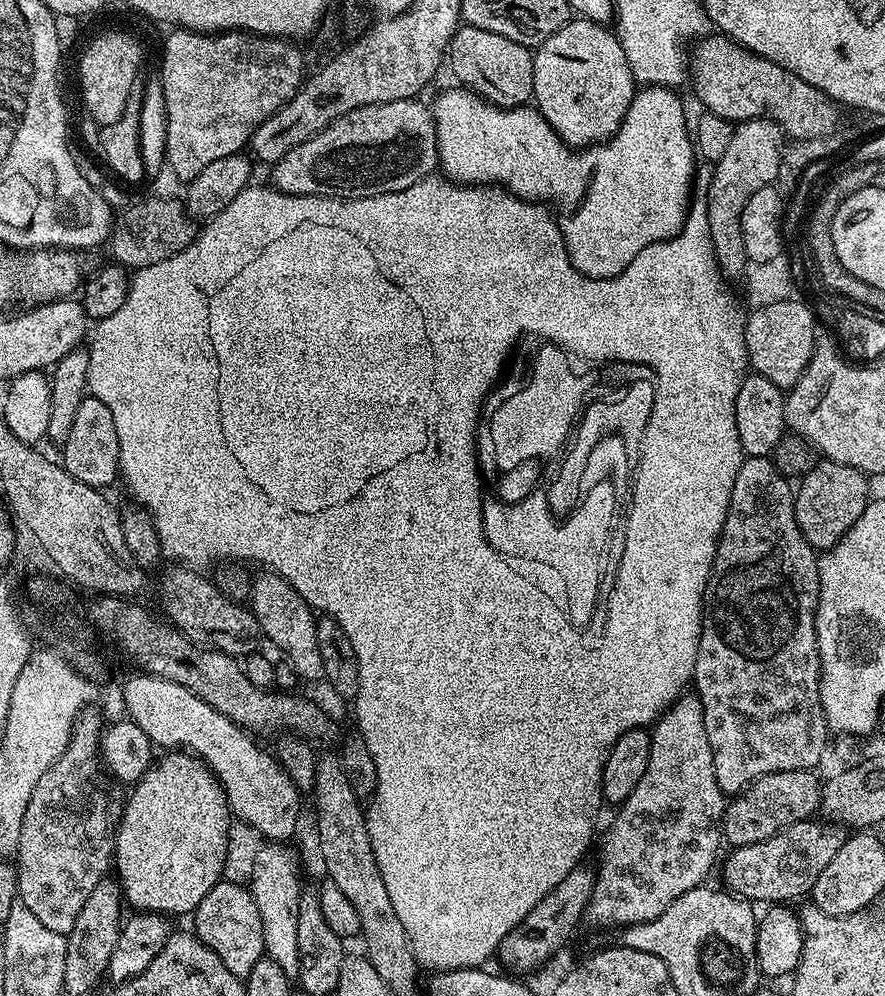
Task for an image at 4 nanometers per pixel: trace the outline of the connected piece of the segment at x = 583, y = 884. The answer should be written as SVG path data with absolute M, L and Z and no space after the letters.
M578 866L574 870L570 870L570 874L566 874L566 878L562 878L562 882L558 882L558 886L554 886L554 890L550 890L550 894L546 894L546 898L542 898L542 902L538 902L538 906L534 906L534 910L530 910L530 914L526 914L526 918L523 920L523 922L518 926L514 926L514 930L510 930L510 934L506 934L506 938L502 938L502 942L500 943L500 947L498 949L498 960L501 960L501 962L509 968L509 970L507 969L509 973L520 974L516 972L532 972L535 970L535 968L542 967L543 964L546 963L547 960L555 954L555 952L560 952L563 950L564 943L566 943L567 940L571 938L572 931L574 931L575 928L579 926L580 920L582 924L582 917L588 911L588 902L592 897L592 891L594 890L594 882L596 881L595 871L593 871L591 867L584 867L585 866Z

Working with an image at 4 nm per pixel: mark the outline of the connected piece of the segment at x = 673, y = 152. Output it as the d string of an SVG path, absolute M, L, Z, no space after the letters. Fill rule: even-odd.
M463 86L455 87L442 93L436 105L433 103L430 108L436 121L439 171L457 184L499 186L520 200L547 202L554 206L570 262L584 276L613 280L631 268L646 246L671 240L684 229L694 196L692 171L698 165L698 153L690 135L690 120L684 117L684 104L673 89L641 87L630 102L630 110L626 110L622 126L610 139L602 144L573 147L552 129L550 122L546 122L535 107L499 108ZM572 184L588 184L573 212Z

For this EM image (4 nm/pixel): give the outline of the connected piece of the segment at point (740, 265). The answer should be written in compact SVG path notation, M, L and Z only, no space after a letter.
M742 120L733 127L730 147L722 158L715 161L712 181L708 184L708 217L712 253L725 277L745 275L750 261L746 254L746 241L742 239L742 210L746 202L758 194L758 190L769 187L780 172L784 160L784 131L773 120Z

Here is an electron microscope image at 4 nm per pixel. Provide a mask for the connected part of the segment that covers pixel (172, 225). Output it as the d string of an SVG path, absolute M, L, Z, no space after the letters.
M145 199L141 204L129 203L115 217L112 235L106 240L111 259L129 270L154 266L166 258L174 258L174 254L190 247L198 235L197 221L188 215L179 199Z

